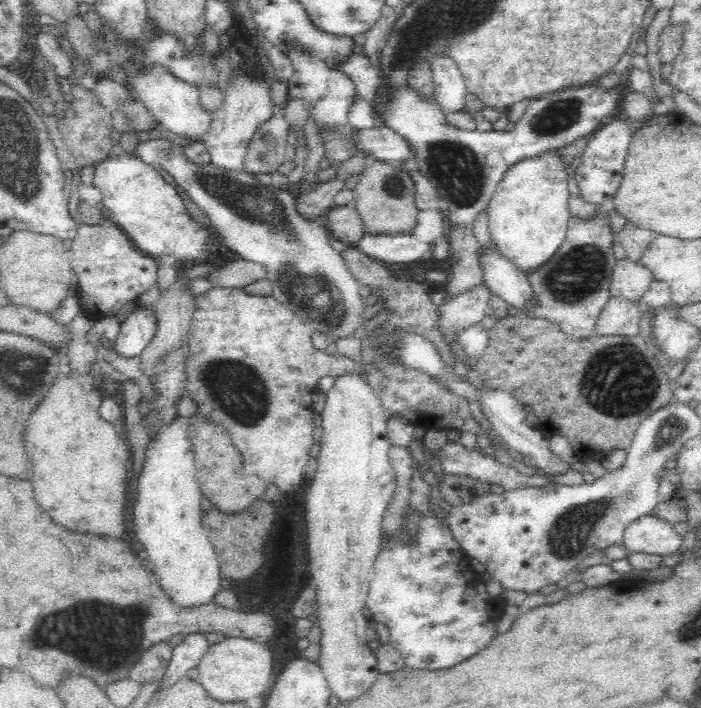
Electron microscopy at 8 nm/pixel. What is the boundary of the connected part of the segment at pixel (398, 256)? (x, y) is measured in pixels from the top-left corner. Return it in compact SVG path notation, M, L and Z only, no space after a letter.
M412 231L362 235L354 245L369 258L390 264L421 261L430 256L432 243L420 240Z

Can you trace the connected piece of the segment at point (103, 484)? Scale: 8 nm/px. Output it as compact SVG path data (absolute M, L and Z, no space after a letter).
M67 366L63 367L50 392L28 418L24 442L26 454L34 468L34 492L38 504L54 518L54 522L62 522L62 526L70 526L70 530L94 530L94 534L110 534L114 538L124 539L127 534L124 525L126 477L132 455L126 438L122 438L122 427L99 415L99 408L106 395L101 386L96 384L89 392L83 392L77 377L78 374L67 369Z

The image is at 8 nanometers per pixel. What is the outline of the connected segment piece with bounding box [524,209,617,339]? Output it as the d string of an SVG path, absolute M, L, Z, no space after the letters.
M598 209L590 218L571 216L566 238L558 248L557 253L554 254L554 258L550 258L550 262L546 262L546 266L542 266L538 272L534 272L532 276L528 277L535 292L537 307L530 314L524 315L549 320L551 323L558 325L562 335L568 339L588 338L592 334L592 330L595 330L598 317L611 297L610 280L617 264L612 240L614 240L614 234L612 234L612 228L610 228L610 221L608 218L604 218Z

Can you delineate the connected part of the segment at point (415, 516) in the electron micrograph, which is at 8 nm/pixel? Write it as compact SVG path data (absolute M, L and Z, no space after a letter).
M407 505L406 516L398 534L381 530L380 550L374 560L369 577L369 593L365 601L369 617L390 630L390 645L397 649L405 667L438 670L454 666L478 650L486 648L498 636L496 626L504 608L508 606L503 594L490 596L486 583L469 565L470 557L461 550L448 523L440 520L432 511L422 516Z

